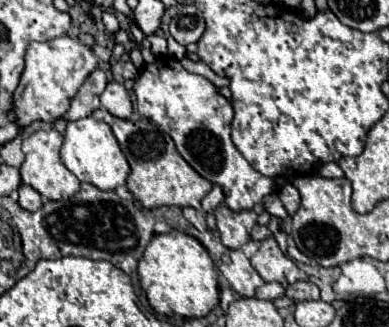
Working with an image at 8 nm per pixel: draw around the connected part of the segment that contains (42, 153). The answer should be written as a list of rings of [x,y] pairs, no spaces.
[[[37,130],[31,136],[23,138],[23,154],[25,162],[21,166],[21,180],[23,184],[29,184],[35,188],[41,196],[47,200],[59,202],[71,198],[75,192],[79,192],[79,180],[75,174],[71,174],[59,160],[59,148],[63,144],[63,136],[57,130]]]

